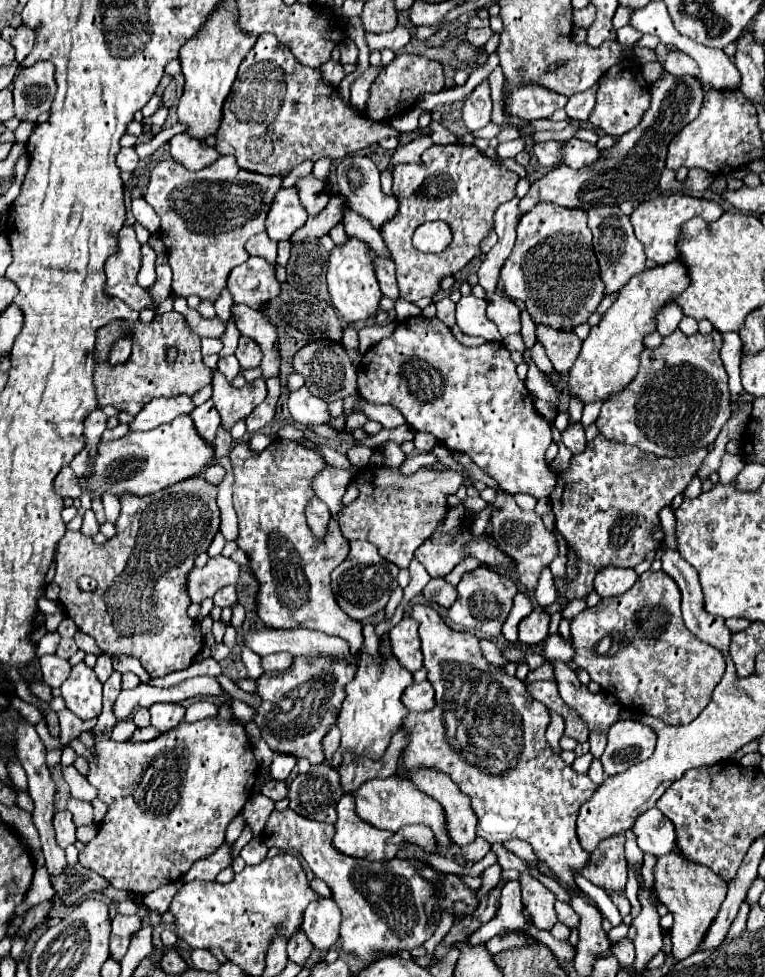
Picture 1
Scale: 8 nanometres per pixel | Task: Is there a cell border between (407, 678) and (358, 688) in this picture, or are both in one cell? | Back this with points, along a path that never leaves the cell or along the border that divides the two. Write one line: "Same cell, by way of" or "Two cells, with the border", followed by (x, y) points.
Same cell, by way of (370, 684), (356, 684)

